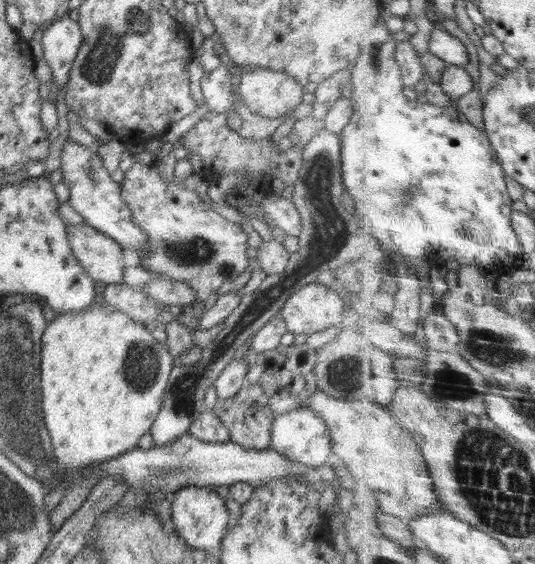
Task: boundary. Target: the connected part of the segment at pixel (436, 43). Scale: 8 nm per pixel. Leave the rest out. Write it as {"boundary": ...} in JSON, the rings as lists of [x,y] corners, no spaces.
{"boundary":[[[440,25],[433,26],[431,51],[437,54],[440,58],[443,58],[443,60],[450,65],[467,66],[471,60],[465,42],[461,42],[461,40],[455,38],[453,34],[444,31]]]}

